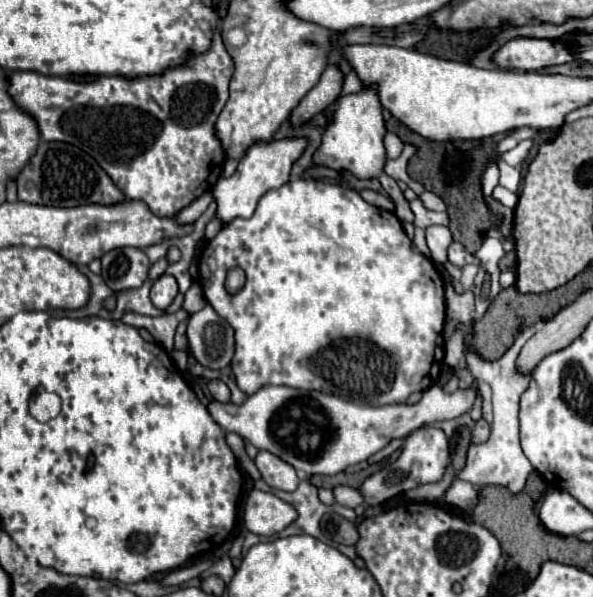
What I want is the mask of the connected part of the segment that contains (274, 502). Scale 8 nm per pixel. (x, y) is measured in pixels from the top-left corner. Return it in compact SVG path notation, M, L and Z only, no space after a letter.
M250 490L244 502L244 526L258 536L272 536L296 520L296 510L272 492Z

